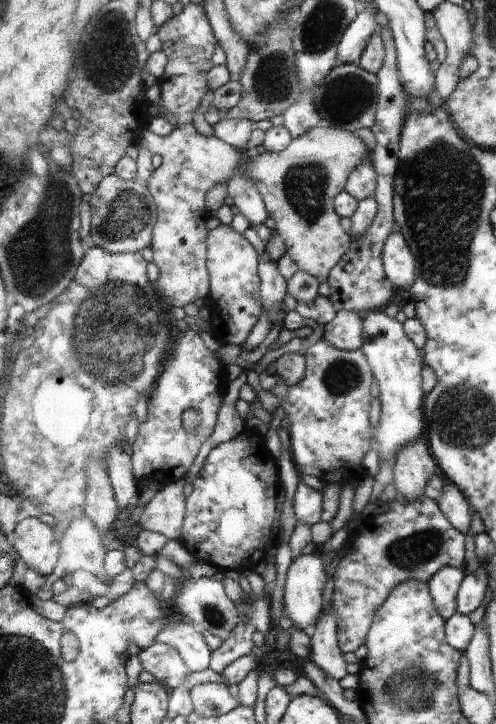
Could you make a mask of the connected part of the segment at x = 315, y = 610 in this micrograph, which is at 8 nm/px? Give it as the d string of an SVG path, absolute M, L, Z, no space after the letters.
M314 551L308 555L298 555L293 559L284 586L284 612L286 616L304 630L316 624L322 612L322 590L324 590L324 566L320 554Z

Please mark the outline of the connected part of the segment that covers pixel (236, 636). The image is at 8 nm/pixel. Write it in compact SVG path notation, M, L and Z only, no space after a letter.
M242 619L241 623L230 632L230 636L222 641L219 648L212 651L209 668L222 675L228 664L241 656L252 655L254 641L252 641L256 627L249 619Z

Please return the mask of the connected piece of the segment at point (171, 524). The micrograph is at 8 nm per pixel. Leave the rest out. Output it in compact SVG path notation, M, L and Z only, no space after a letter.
M184 479L172 481L147 504L140 517L147 531L165 534L170 540L179 540L187 517L187 497Z

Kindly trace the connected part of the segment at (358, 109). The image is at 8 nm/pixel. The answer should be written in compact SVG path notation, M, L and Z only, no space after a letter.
M354 64L336 65L314 88L314 106L322 123L347 131L372 128L378 108L378 80L376 75Z

